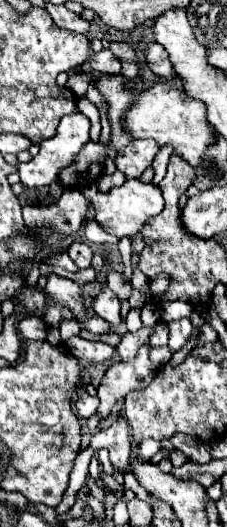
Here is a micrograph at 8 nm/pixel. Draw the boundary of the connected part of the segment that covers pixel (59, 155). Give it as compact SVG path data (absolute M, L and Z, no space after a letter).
M80 112L72 114L72 116L64 116L60 120L58 132L54 138L40 142L40 152L30 160L30 162L20 162L16 164L20 181L28 188L40 188L40 186L50 186L56 178L58 178L58 170L66 168L70 162L74 162L74 158L78 156L78 152L82 150L82 146L90 140L90 120L86 116L82 116Z

